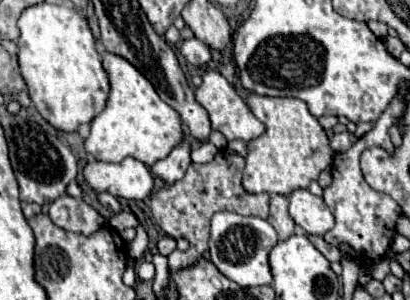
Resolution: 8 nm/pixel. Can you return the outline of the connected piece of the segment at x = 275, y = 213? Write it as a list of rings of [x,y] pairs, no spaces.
[[[271,195],[271,213],[267,221],[271,221],[271,225],[275,227],[275,231],[279,233],[279,239],[287,239],[295,231],[295,223],[287,211],[287,205],[289,203],[283,195]]]

